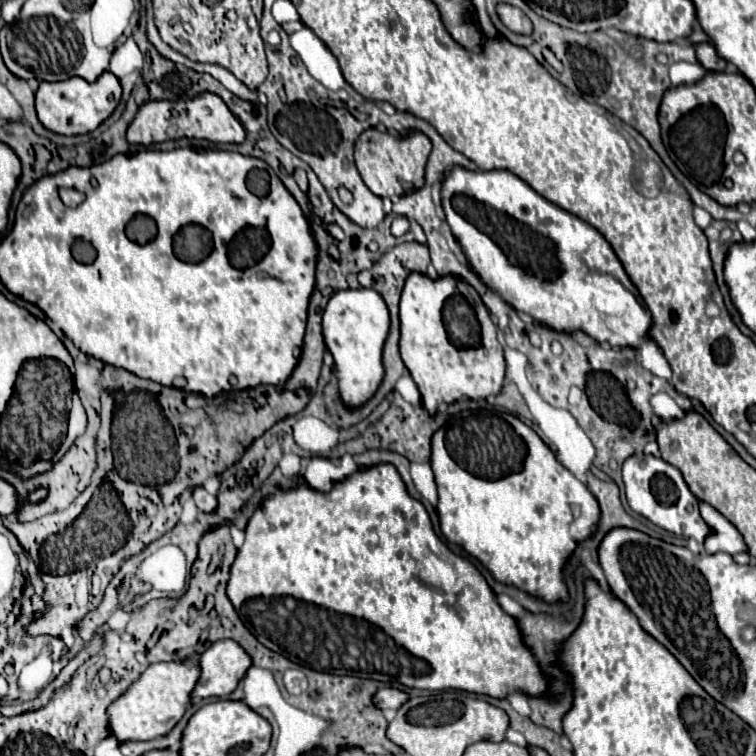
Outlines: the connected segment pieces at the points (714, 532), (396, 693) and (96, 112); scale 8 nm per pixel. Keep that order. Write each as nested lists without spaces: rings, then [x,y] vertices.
[[[700,501],[700,513],[710,529],[708,537],[704,539],[704,549],[708,555],[720,551],[736,555],[740,551],[746,551],[746,543],[740,531],[726,517],[722,517],[722,513],[718,513],[714,507],[706,507],[704,501]]]
[[[396,687],[381,688],[380,691],[376,693],[376,697],[374,697],[376,705],[378,705],[382,711],[386,711],[386,709],[398,711],[408,699],[410,699],[410,695],[408,695],[406,691],[402,691],[402,689],[397,689]]]
[[[106,71],[94,83],[88,83],[82,77],[70,77],[58,83],[42,81],[36,91],[36,113],[40,123],[58,135],[82,135],[94,131],[118,105],[122,95],[118,79]]]

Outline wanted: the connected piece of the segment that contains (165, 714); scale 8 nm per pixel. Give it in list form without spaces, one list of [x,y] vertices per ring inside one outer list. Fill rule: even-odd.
[[[186,661],[154,663],[130,689],[110,705],[110,727],[118,741],[148,741],[170,733],[192,701],[192,691],[200,679],[200,665]]]

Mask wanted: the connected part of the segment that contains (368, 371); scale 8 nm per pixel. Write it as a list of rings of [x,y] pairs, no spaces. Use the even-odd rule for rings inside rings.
[[[344,289],[344,291],[336,291],[332,295],[332,303],[326,305],[324,309],[324,317],[322,317],[322,329],[324,329],[324,341],[328,351],[334,357],[334,367],[340,379],[340,397],[342,403],[348,409],[358,409],[362,405],[366,405],[374,393],[378,391],[378,387],[384,381],[384,363],[382,363],[382,349],[384,343],[388,339],[388,331],[390,331],[390,313],[386,303],[382,301],[382,295],[374,289]]]

